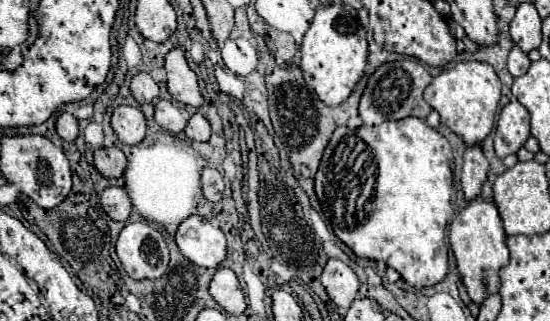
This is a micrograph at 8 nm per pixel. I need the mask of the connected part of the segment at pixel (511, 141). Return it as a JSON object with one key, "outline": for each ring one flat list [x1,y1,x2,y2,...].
{"outline":[[511,99,499,115,495,129,495,153,499,159,517,153,529,137,529,113,517,101]]}

